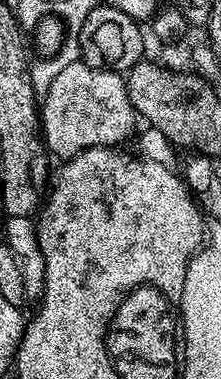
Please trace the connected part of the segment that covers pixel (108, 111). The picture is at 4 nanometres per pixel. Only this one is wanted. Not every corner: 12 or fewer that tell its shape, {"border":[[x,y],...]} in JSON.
{"border":[[81,62],[40,100],[42,138],[65,162],[133,137],[123,73]]}

